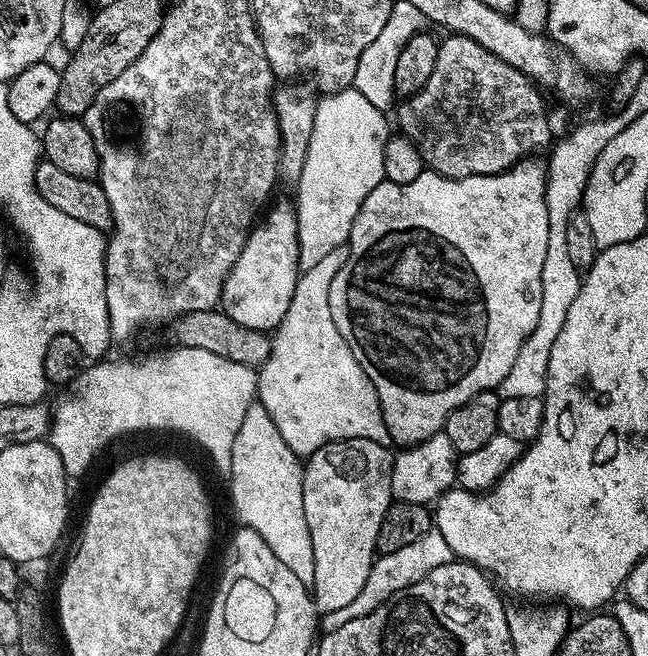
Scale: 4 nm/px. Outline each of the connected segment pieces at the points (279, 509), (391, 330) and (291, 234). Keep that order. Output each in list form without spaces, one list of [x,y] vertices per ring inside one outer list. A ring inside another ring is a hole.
[[[253,402],[250,410],[246,410],[246,418],[242,418],[242,426],[238,426],[238,434],[234,434],[234,450],[230,450],[230,470],[226,480],[228,492],[232,495],[232,508],[240,519],[239,523],[256,530],[274,555],[298,577],[298,582],[310,586],[314,582],[314,551],[303,510],[303,474],[301,457],[296,456],[290,446],[286,446],[282,434],[278,434],[278,426],[274,426],[274,418],[266,414],[259,402]]]
[[[525,158],[499,176],[471,176],[455,180],[425,170],[414,178],[414,182],[385,182],[374,186],[374,190],[366,194],[366,202],[362,202],[362,210],[358,210],[358,218],[354,218],[354,226],[348,236],[346,262],[342,262],[342,270],[334,274],[334,282],[330,282],[330,314],[334,317],[334,326],[338,326],[338,334],[346,338],[350,354],[354,354],[358,366],[366,370],[366,378],[374,382],[389,441],[392,439],[400,444],[398,446],[423,444],[443,429],[446,418],[458,410],[462,402],[474,398],[474,394],[479,392],[499,389],[502,378],[510,374],[510,366],[514,366],[514,358],[518,358],[518,350],[522,350],[522,342],[526,342],[530,330],[538,326],[538,310],[542,310],[542,261],[546,259],[546,242],[550,239],[550,218],[546,210],[547,181],[545,165],[541,161],[539,164],[536,158]]]
[[[274,204],[267,209],[268,217],[265,220],[263,217],[245,238],[242,254],[238,254],[238,260],[224,279],[218,301],[224,313],[239,325],[267,334],[284,321],[301,273],[296,205]]]

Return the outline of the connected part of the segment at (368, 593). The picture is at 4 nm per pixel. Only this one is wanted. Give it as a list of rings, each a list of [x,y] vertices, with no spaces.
[[[428,533],[422,534],[422,538],[417,538],[415,542],[410,542],[410,546],[402,546],[402,550],[377,555],[365,586],[358,593],[358,598],[355,598],[354,602],[347,603],[342,609],[322,616],[323,631],[333,632],[338,630],[338,626],[346,626],[346,622],[350,622],[354,618],[362,618],[362,614],[370,614],[370,610],[382,606],[394,594],[414,586],[414,582],[426,578],[426,574],[430,574],[430,570],[434,570],[438,566],[446,566],[446,562],[450,562],[452,559],[454,557],[450,546],[446,546],[446,538],[442,538],[442,534],[430,536]]]

